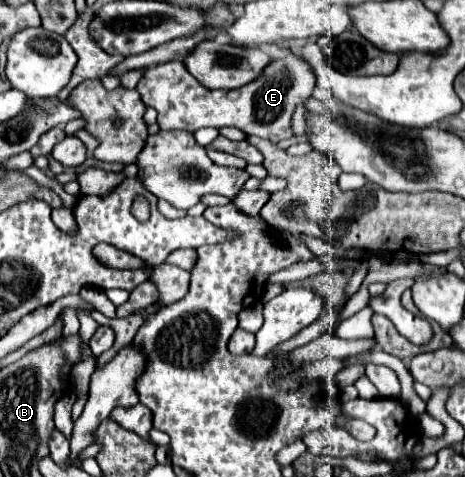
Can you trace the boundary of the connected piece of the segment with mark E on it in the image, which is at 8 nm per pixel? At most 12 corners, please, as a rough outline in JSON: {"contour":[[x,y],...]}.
{"contour":[[287,51],[239,89],[173,59],[137,91],[161,129],[237,127],[279,143],[317,77]]}

